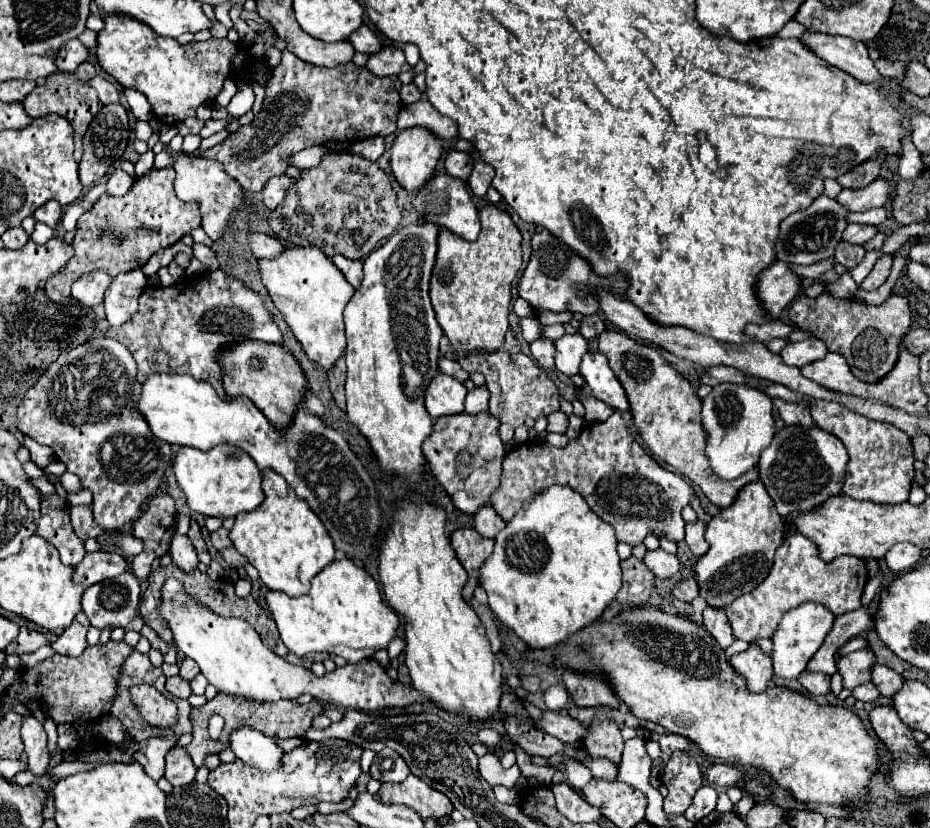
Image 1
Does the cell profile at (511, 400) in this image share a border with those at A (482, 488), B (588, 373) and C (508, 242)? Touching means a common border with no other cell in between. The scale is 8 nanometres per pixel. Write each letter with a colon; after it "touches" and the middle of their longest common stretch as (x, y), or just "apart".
A: touches (498, 426)
B: apart
C: touches (478, 351)

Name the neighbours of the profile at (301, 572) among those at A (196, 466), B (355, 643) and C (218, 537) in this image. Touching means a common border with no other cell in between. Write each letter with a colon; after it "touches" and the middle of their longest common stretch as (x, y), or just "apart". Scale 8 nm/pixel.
A: touches (263, 499)
B: touches (310, 584)
C: touches (230, 538)

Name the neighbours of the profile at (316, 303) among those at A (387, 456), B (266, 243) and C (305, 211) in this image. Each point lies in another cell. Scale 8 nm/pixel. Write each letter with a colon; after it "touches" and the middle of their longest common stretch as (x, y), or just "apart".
A: touches (344, 322)
B: touches (275, 257)
C: touches (313, 246)

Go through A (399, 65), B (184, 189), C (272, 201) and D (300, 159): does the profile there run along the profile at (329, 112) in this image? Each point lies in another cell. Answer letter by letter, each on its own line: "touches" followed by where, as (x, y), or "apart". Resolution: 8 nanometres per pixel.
A: touches (377, 75)
B: touches (225, 170)
C: touches (270, 178)
D: touches (302, 150)

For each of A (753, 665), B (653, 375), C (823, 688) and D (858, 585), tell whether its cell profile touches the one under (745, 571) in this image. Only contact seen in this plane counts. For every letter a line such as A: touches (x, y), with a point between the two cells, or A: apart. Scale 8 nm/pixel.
A: apart
B: touches (739, 492)
C: apart
D: touches (764, 578)

